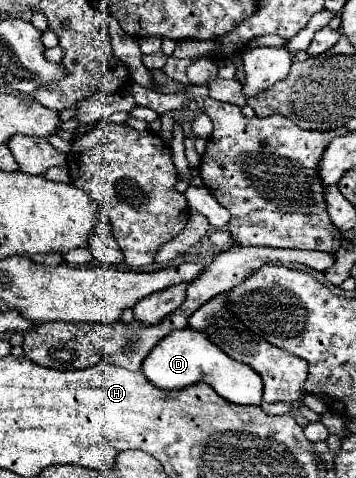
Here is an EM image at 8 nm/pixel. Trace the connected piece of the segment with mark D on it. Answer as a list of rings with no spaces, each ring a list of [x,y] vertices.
[[[190,327],[170,333],[152,349],[150,357],[144,359],[142,371],[146,379],[164,391],[180,391],[184,387],[190,387],[194,383],[208,383],[220,397],[240,403],[240,405],[260,405],[262,401],[262,379],[258,373],[234,359],[230,359],[224,351],[220,351],[204,333],[198,333]]]

